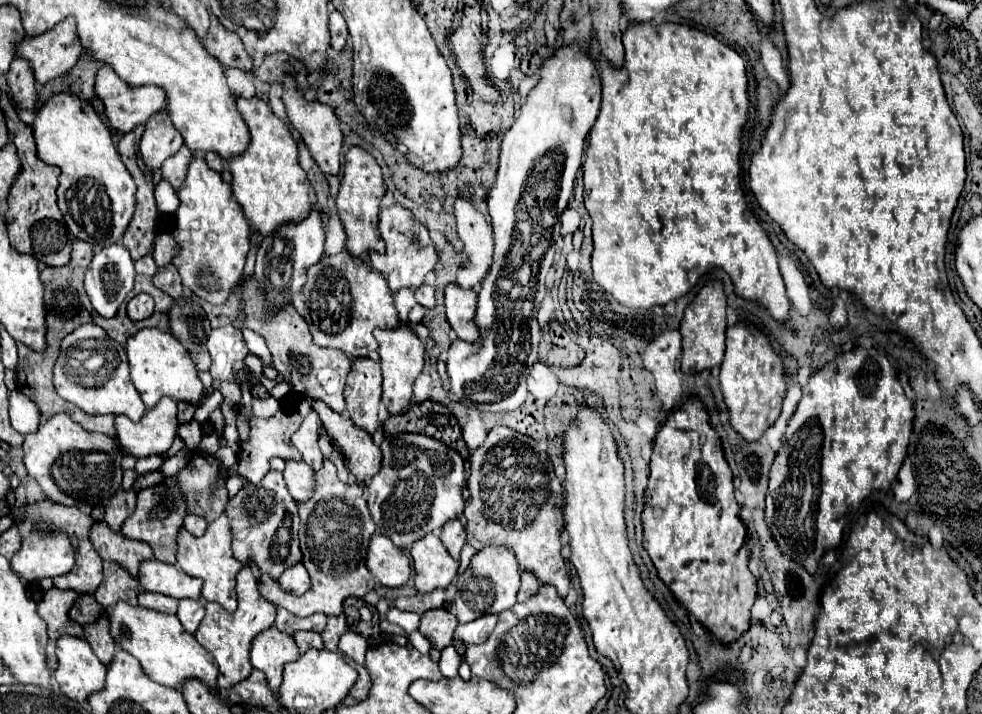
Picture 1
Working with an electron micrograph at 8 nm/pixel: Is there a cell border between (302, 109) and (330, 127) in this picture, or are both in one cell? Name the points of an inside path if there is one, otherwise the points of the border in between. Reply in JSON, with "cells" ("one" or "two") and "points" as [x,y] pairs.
{"cells":"one","points":[[332,124]]}

